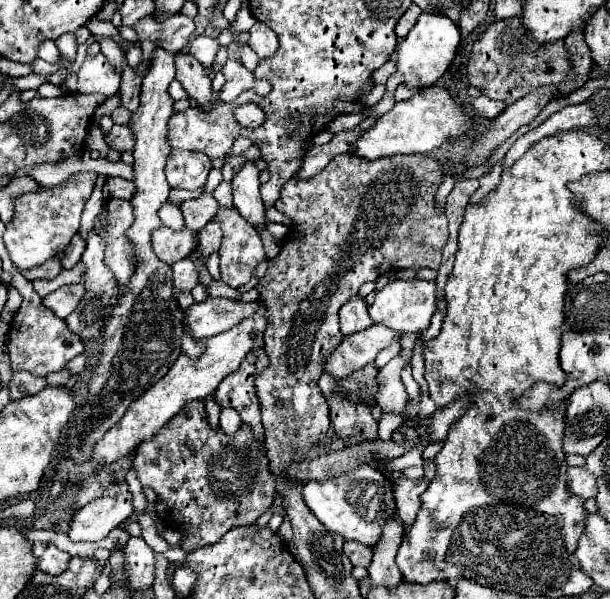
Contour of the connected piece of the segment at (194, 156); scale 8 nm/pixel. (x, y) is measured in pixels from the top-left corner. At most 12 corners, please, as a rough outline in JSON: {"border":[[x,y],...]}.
{"border":[[170,152],[166,178],[172,188],[206,184],[210,158],[200,152]]}

